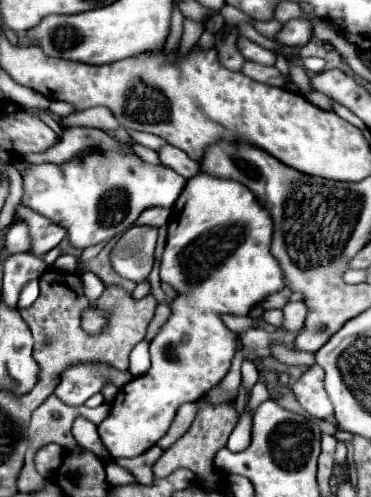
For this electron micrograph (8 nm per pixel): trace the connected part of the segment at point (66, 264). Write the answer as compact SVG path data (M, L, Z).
M61 254L55 264L53 264L57 270L61 272L75 272L75 266L77 266L77 258L75 256L69 256L69 254Z

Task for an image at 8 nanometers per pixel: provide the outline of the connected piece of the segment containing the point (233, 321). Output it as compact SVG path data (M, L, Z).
M222 315L221 318L230 330L239 334L250 328L255 328L257 323L263 320L262 316L251 318L249 316Z

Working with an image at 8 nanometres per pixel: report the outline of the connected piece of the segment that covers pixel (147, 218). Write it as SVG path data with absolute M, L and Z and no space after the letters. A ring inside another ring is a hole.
M149 208L149 210L145 210L145 212L139 216L139 220L137 220L135 224L147 224L147 226L161 228L161 226L167 224L169 214L171 214L169 208Z

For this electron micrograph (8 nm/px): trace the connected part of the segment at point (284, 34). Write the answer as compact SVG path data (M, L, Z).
M293 18L283 24L283 28L277 32L277 42L283 46L305 46L313 38L313 28L305 18Z

